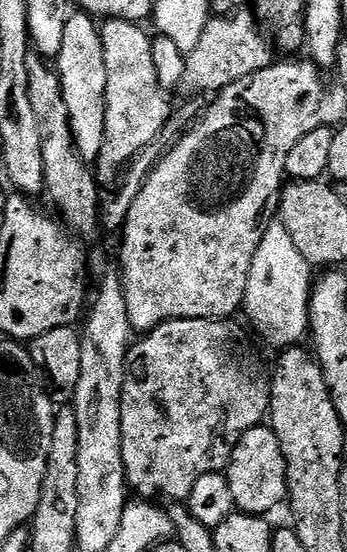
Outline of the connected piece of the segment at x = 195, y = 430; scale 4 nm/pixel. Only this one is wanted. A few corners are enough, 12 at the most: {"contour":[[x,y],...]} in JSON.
{"contour":[[167,320],[125,355],[121,458],[188,500],[269,414],[235,322]]}

